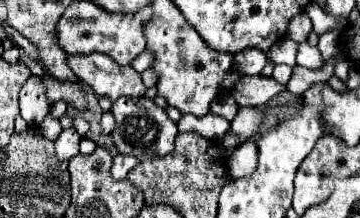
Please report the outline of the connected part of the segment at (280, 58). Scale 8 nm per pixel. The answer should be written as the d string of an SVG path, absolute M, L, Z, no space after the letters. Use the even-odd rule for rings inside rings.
M284 38L282 42L276 42L266 54L268 64L274 64L274 66L276 64L287 64L293 69L296 68L297 49L298 44L294 40L290 40L290 38Z

